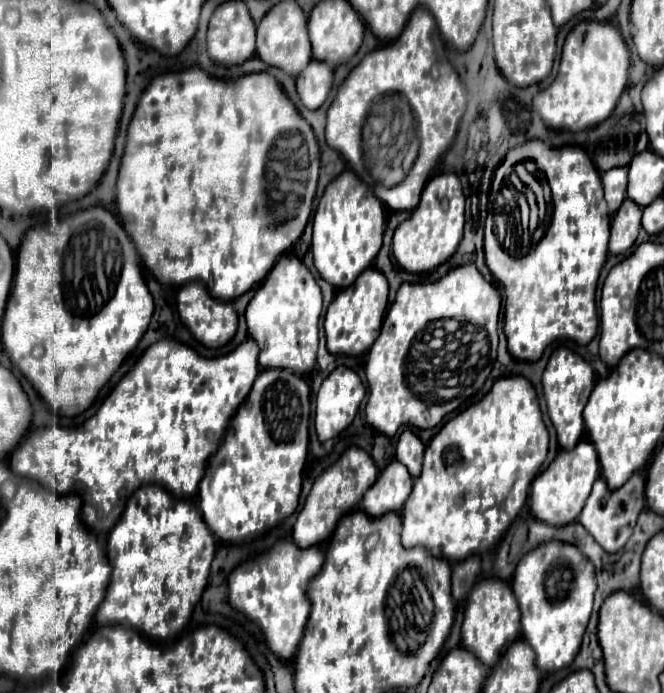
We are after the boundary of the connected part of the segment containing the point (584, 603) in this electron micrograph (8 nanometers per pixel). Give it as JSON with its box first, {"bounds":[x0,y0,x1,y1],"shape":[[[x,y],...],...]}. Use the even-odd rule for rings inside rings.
{"bounds":[511,542,597,672],"shape":[[[547,542],[521,558],[513,574],[511,586],[521,608],[521,632],[535,652],[537,668],[543,672],[553,672],[553,670],[569,666],[579,652],[579,646],[581,646],[581,640],[591,616],[591,608],[593,608],[593,594],[597,588],[593,564],[571,544]]]}

